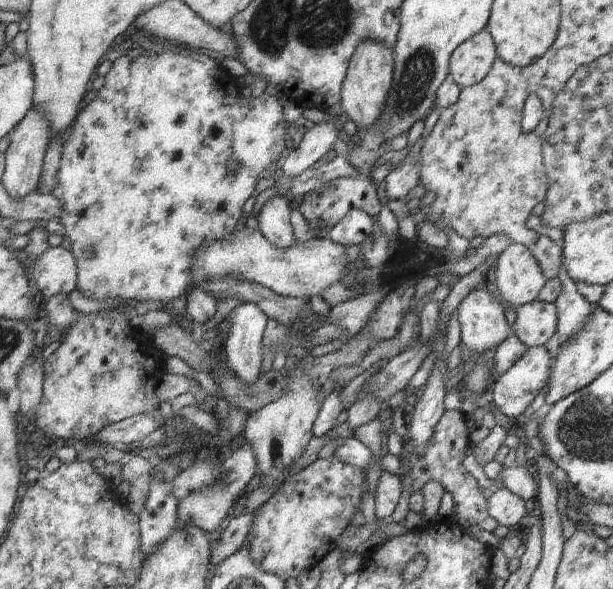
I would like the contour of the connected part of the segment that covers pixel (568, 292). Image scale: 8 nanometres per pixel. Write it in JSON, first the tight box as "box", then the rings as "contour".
{"box":[554,265,597,341],"contour":[[[565,265],[559,267],[557,278],[562,283],[562,290],[554,304],[557,307],[557,329],[563,341],[571,339],[577,331],[581,331],[589,323],[589,317],[597,304],[589,303],[585,297],[581,297]]]}

